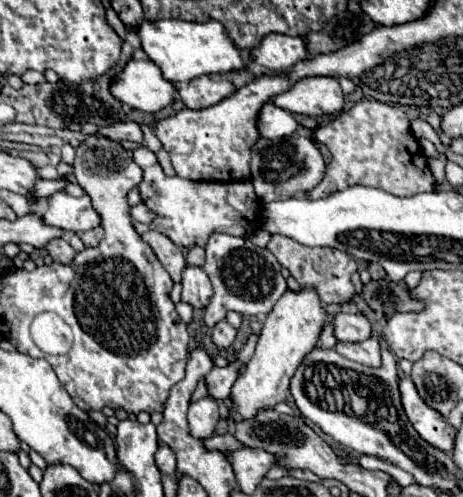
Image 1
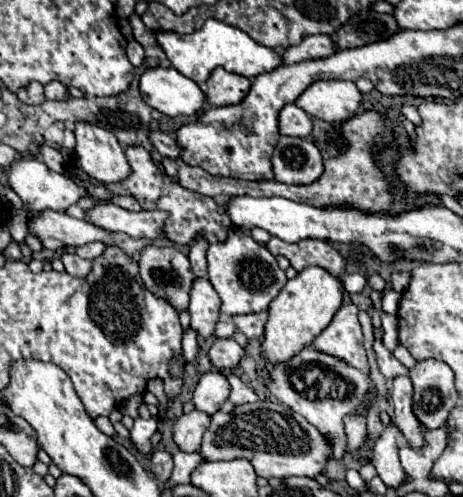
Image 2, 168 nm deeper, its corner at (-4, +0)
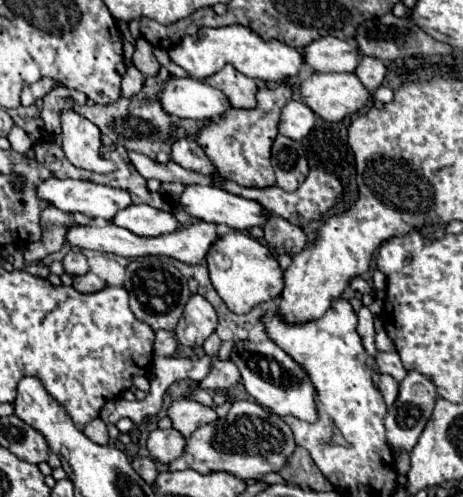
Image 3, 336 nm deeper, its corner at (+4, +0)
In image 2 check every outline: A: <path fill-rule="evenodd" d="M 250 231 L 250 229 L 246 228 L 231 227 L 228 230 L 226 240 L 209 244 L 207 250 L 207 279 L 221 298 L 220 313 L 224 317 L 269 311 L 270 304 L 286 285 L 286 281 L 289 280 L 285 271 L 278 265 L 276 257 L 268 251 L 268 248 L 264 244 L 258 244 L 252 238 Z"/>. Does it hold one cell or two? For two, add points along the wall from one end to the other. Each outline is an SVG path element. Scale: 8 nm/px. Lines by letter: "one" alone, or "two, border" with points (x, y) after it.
A: one

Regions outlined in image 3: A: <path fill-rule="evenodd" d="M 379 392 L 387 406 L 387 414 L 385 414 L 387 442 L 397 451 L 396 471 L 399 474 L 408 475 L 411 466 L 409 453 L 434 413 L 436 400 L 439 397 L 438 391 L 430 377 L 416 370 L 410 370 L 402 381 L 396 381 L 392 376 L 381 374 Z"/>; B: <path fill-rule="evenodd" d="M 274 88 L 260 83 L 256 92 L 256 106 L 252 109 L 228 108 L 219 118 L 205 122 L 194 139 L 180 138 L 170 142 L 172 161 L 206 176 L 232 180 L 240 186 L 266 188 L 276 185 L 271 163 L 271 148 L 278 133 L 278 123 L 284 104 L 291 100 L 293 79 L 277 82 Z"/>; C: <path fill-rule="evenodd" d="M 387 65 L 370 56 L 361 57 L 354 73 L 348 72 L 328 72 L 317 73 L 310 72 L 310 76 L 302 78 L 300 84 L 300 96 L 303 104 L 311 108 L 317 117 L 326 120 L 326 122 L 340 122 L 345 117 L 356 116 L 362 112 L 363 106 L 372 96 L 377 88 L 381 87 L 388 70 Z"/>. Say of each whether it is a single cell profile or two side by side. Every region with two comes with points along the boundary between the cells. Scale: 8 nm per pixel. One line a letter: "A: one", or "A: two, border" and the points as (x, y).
A: two, border (399, 381), (397, 397), (387, 409)
B: two, border (194, 138), (207, 157), (217, 175)
C: two, border (352, 73), (361, 83), (371, 94)

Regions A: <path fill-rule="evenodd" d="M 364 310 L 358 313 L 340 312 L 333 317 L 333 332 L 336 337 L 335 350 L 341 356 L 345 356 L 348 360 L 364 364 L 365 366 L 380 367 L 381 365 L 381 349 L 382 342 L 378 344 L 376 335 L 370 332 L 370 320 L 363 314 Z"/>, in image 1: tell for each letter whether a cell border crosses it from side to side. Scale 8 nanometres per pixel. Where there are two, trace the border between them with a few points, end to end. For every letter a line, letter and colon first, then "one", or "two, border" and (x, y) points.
A: two, border (372, 335), (361, 341), (337, 341)

